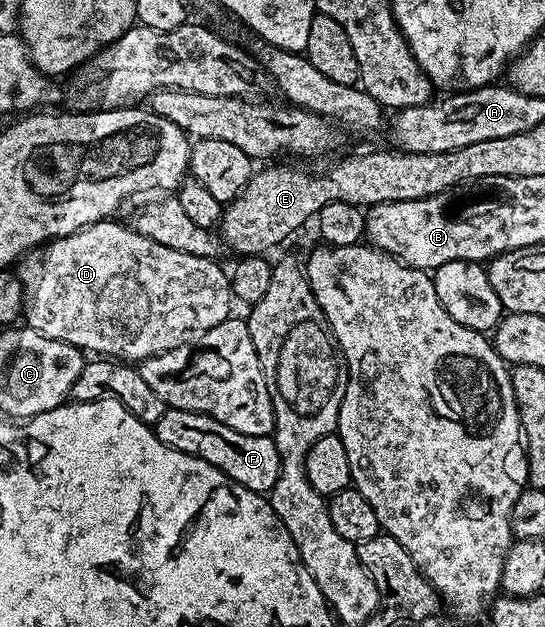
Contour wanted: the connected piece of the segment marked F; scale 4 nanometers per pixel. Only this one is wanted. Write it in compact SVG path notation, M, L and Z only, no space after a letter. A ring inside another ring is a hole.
M167 407L161 421L153 424L153 430L165 445L181 453L189 453L201 461L209 461L209 465L221 469L221 473L245 485L245 489L267 493L279 479L279 454L271 435L237 433L237 429L229 429L229 425L221 425L221 421L205 413L176 407Z

